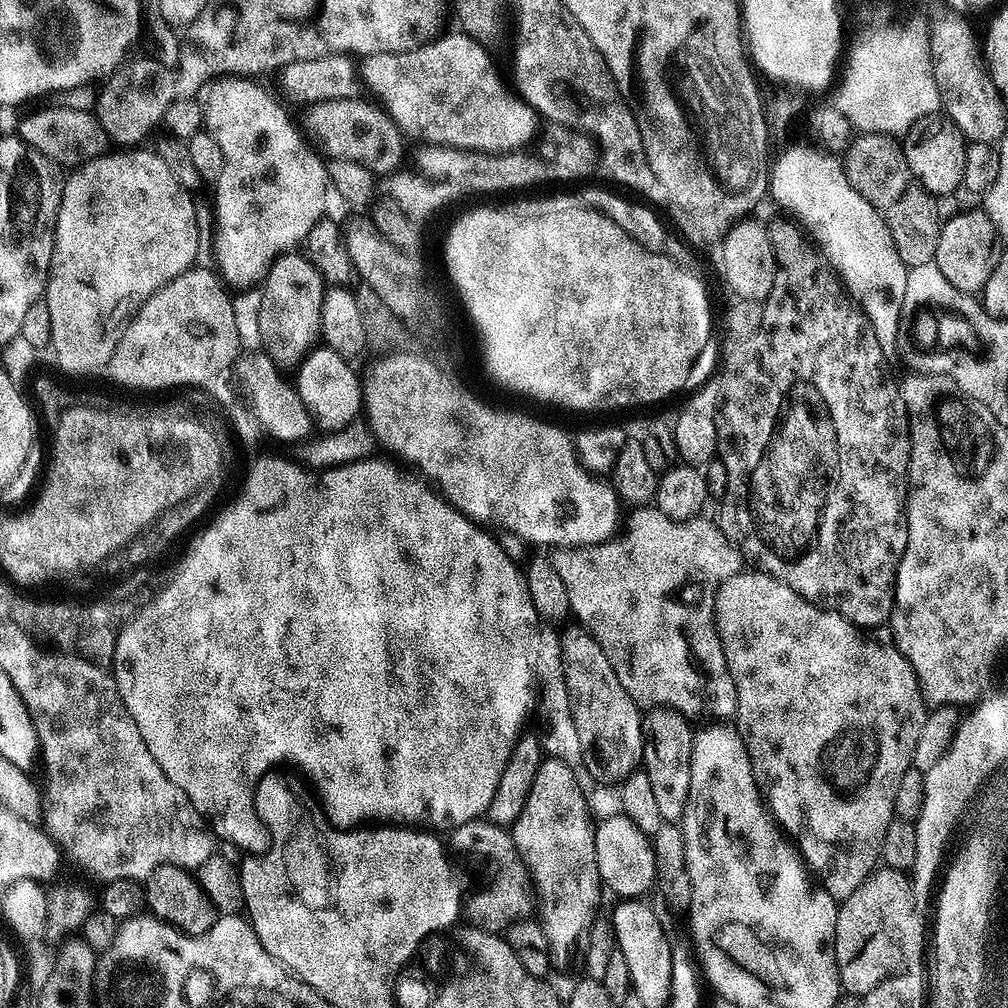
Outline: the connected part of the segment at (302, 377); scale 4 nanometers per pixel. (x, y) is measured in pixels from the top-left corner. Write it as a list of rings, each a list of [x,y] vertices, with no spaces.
[[[317,346],[305,356],[295,373],[294,387],[302,398],[312,423],[321,433],[337,432],[353,423],[362,412],[362,380],[349,361],[326,346]]]

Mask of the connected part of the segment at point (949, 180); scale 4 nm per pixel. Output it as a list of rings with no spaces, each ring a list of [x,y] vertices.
[[[937,114],[922,118],[902,137],[902,147],[906,154],[912,180],[937,198],[948,196],[951,192],[960,192],[966,170],[966,150],[968,144],[962,130],[947,116]]]

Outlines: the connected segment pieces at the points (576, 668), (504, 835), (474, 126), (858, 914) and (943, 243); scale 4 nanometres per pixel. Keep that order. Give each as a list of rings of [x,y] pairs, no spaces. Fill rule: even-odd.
[[[564,628],[560,640],[566,690],[569,692],[572,716],[575,729],[578,730],[586,770],[600,784],[619,785],[620,781],[641,767],[644,759],[641,705],[636,704],[630,694],[626,694],[626,686],[618,682],[618,674],[614,674],[610,658],[602,654],[602,646],[594,642],[585,628]]]
[[[487,819],[471,820],[462,826],[451,829],[453,853],[461,852],[464,856],[473,856],[484,863],[480,889],[472,897],[465,899],[462,912],[471,927],[481,932],[503,933],[515,920],[527,917],[533,911],[534,896],[530,891],[530,877],[527,868],[516,853],[512,834],[508,828],[489,824]]]
[[[456,30],[453,36],[442,36],[421,43],[424,44],[421,48],[412,46],[403,52],[375,52],[373,56],[363,57],[358,64],[358,76],[363,87],[365,84],[377,96],[372,95],[405,137],[417,136],[416,140],[425,144],[491,153],[515,152],[528,146],[536,132],[536,109],[500,81],[479,39],[460,30]]]
[[[887,866],[877,867],[868,879],[839,905],[836,914],[836,969],[840,975],[840,987],[847,995],[863,998],[874,986],[900,972],[909,971],[916,959],[925,955],[922,936],[926,925],[920,921],[918,901],[912,893],[912,881],[905,873]]]
[[[982,210],[960,212],[943,221],[938,238],[935,262],[942,270],[943,277],[956,286],[958,290],[979,293],[986,286],[990,274],[996,265],[998,255],[998,233],[990,218]]]

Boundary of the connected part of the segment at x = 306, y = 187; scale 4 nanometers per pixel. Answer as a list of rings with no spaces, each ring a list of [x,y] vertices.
[[[217,78],[212,81],[208,94],[208,104],[206,100],[203,105],[204,128],[222,146],[226,158],[222,178],[214,186],[215,267],[229,289],[248,290],[263,281],[276,257],[303,245],[310,230],[325,215],[324,203],[330,197],[328,170],[320,152],[305,139],[295,123],[292,125],[289,109],[276,108],[277,97],[272,97],[260,82],[252,78]]]

